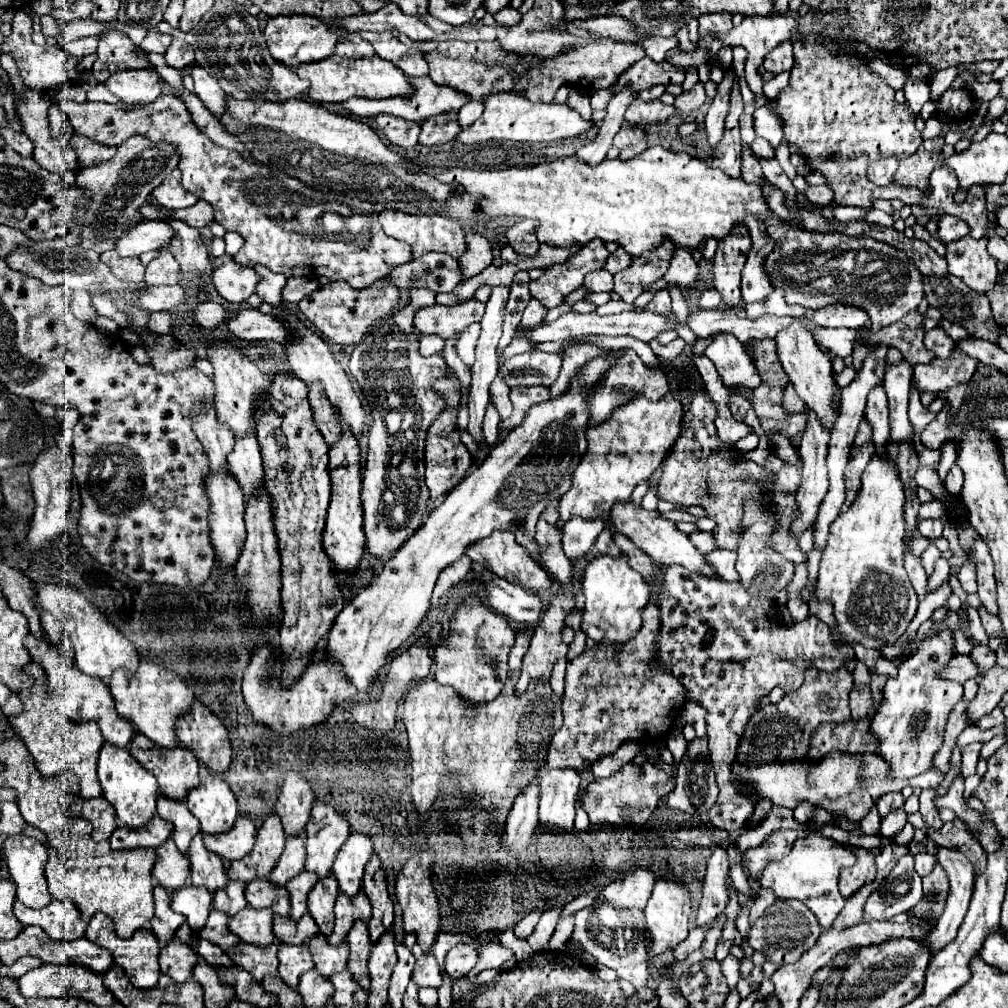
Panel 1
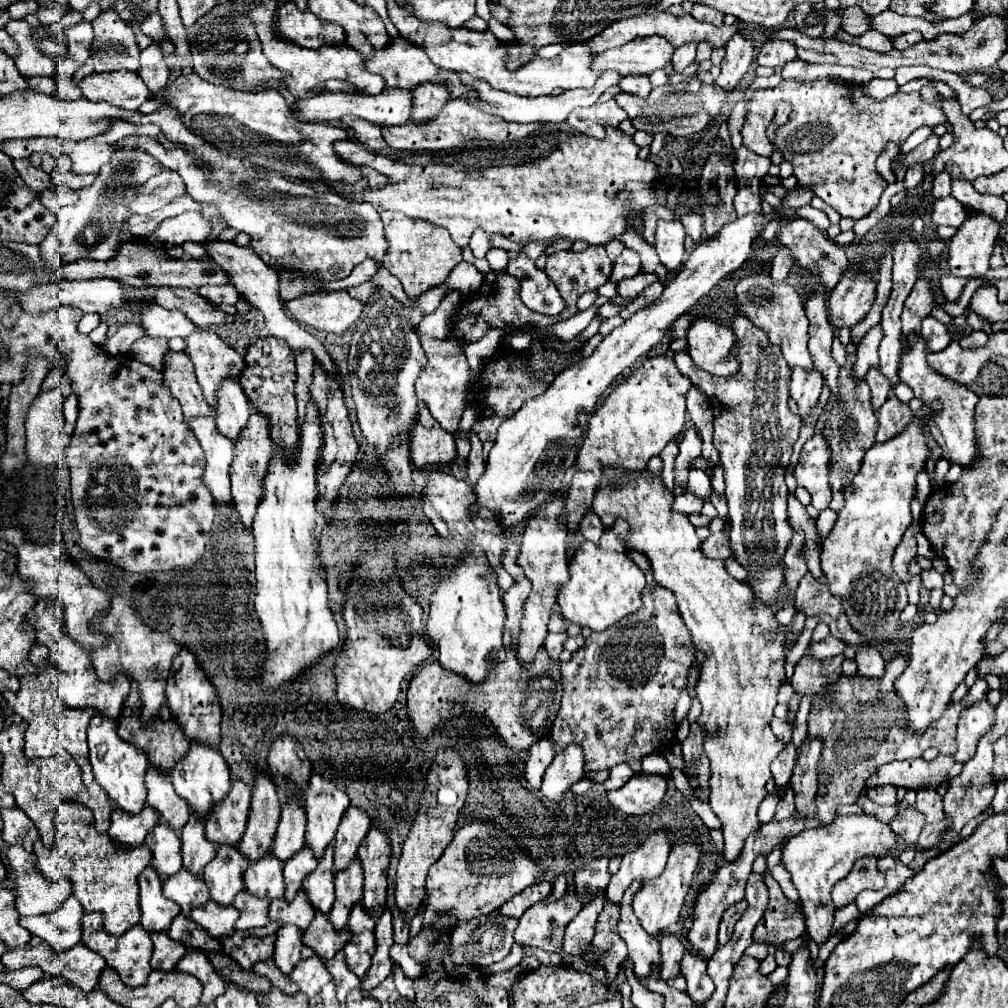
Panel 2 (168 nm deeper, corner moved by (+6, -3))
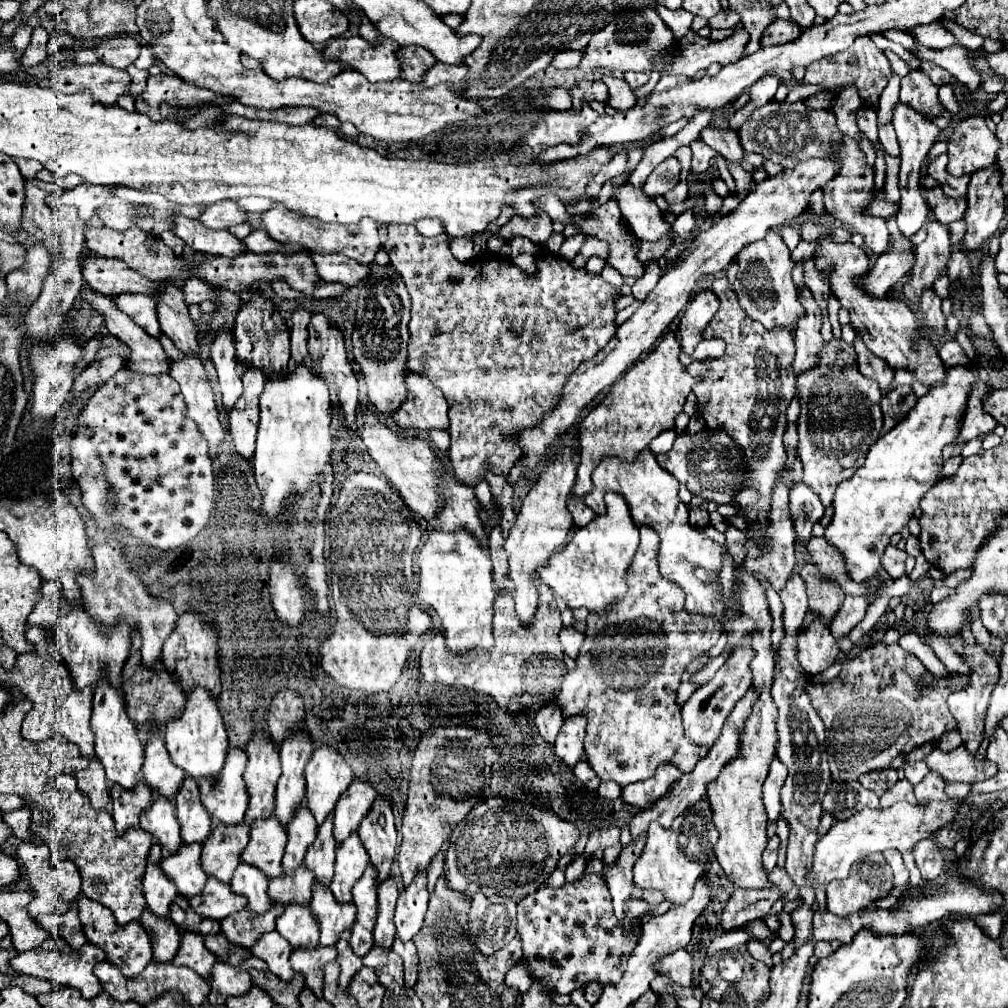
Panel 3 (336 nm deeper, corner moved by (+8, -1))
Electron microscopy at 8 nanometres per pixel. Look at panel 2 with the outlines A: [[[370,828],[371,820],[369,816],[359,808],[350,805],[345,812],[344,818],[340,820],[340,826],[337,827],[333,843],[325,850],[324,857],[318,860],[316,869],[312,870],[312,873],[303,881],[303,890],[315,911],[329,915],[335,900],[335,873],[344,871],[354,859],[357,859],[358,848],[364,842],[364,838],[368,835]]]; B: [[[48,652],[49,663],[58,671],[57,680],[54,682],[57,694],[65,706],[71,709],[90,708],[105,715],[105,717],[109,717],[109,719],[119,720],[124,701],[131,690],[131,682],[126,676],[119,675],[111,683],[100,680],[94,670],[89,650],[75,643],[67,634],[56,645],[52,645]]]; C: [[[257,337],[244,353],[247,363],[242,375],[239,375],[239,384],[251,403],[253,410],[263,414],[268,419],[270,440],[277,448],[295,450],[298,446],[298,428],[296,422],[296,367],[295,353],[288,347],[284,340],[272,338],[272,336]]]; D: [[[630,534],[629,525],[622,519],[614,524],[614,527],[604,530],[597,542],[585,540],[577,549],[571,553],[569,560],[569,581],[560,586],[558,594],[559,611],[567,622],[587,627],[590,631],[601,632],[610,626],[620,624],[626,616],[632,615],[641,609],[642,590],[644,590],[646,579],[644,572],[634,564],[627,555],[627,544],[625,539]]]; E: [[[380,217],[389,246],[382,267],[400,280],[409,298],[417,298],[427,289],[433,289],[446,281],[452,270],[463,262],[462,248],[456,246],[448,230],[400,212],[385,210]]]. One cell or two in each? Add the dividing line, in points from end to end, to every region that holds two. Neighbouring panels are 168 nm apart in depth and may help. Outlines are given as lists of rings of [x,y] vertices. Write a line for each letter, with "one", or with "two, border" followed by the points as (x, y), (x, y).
A: two, border (332, 845), (332, 871), (334, 874)
B: one
C: one
D: one
E: one

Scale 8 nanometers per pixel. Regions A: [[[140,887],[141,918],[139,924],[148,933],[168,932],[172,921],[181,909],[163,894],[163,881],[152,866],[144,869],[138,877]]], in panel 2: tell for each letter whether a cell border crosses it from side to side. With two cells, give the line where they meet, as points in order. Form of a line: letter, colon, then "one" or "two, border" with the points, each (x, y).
A: one

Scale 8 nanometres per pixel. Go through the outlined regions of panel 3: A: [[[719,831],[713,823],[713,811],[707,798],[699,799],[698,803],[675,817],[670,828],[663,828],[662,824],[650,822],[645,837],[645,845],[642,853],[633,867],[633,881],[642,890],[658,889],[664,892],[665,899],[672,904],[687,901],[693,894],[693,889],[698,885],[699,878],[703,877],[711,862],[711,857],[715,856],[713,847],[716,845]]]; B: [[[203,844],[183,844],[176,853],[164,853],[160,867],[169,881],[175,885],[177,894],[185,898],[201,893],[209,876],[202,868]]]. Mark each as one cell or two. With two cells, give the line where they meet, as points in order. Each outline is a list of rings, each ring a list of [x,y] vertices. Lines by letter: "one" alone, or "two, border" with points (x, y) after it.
A: one
B: one

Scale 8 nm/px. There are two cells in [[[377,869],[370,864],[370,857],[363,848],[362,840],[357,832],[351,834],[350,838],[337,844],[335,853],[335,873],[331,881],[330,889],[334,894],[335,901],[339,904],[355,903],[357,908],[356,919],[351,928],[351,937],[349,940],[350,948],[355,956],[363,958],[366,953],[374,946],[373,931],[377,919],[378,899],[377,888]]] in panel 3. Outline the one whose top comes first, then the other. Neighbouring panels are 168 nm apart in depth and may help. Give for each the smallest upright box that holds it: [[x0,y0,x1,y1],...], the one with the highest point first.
[[330,832,370,904],[350,864,378,958]]

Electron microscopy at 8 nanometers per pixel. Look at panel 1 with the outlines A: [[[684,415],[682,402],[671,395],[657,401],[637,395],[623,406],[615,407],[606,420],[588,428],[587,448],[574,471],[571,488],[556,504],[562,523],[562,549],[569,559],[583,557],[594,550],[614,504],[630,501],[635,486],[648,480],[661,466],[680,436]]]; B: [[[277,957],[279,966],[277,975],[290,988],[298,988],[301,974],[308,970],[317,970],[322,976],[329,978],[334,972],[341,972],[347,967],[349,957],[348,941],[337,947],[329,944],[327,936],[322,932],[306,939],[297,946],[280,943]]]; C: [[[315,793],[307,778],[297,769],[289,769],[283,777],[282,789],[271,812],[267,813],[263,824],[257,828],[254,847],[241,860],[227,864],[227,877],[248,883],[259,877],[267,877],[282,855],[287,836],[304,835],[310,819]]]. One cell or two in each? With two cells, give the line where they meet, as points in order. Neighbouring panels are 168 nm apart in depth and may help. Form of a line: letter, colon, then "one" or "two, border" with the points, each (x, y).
A: two, border (607, 518), (601, 516), (594, 519), (586, 519), (579, 515), (573, 515), (561, 522)
B: two, border (305, 942), (312, 956), (315, 968)
C: two, border (272, 810), (277, 814), (287, 835)

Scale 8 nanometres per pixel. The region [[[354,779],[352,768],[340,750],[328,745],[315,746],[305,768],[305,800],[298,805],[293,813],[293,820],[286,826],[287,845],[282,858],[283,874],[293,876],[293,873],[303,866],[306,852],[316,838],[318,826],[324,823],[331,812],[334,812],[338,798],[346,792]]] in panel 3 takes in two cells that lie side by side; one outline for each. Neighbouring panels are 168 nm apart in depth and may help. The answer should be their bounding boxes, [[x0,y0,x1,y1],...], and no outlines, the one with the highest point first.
[[305,745,354,826],[282,800,318,876]]

